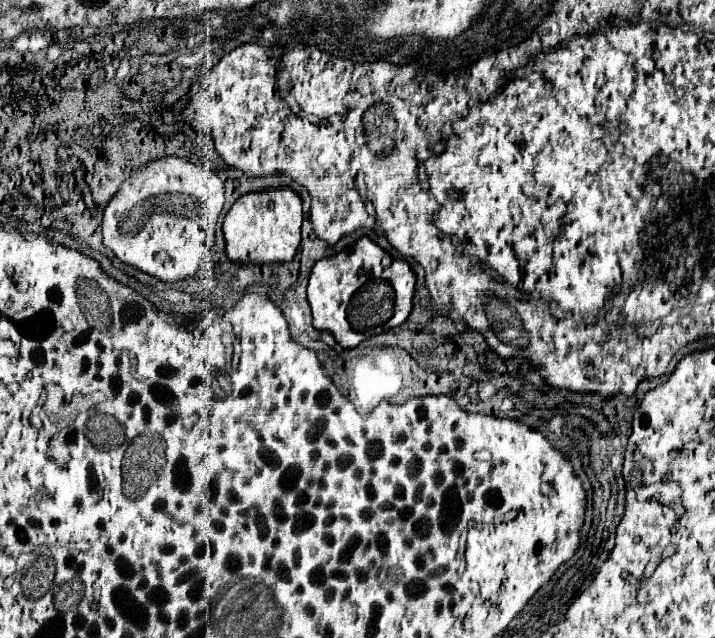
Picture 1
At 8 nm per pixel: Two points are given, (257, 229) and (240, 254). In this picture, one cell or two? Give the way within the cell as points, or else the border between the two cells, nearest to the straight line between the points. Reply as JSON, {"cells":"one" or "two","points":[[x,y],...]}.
{"cells":"one","points":[[247,239]]}

